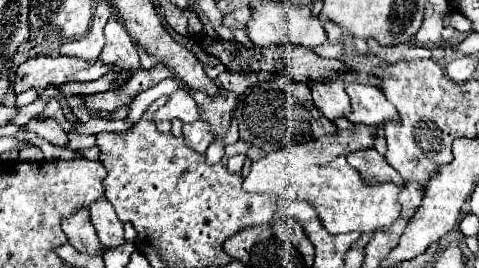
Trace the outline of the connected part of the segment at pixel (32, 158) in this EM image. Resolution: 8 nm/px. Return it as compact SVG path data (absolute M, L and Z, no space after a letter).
M25 146L25 148L19 152L18 159L23 160L23 162L42 162L44 161L44 155L39 147Z

